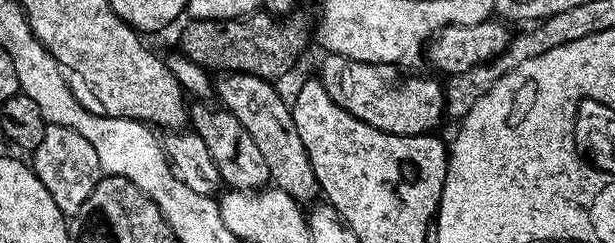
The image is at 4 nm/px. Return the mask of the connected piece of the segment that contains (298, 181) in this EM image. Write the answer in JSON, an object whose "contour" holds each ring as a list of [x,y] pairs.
{"contour":[[[224,73],[215,80],[214,86],[215,98],[224,110],[234,113],[234,117],[238,117],[242,125],[246,125],[246,133],[254,137],[254,145],[258,145],[262,157],[266,157],[266,169],[270,169],[271,182],[290,193],[290,197],[294,197],[297,203],[311,204],[321,194],[321,190],[314,177],[306,145],[302,145],[302,137],[298,137],[298,125],[294,125],[289,100],[284,100],[272,88],[275,86],[269,80],[259,79],[253,75]]]}

